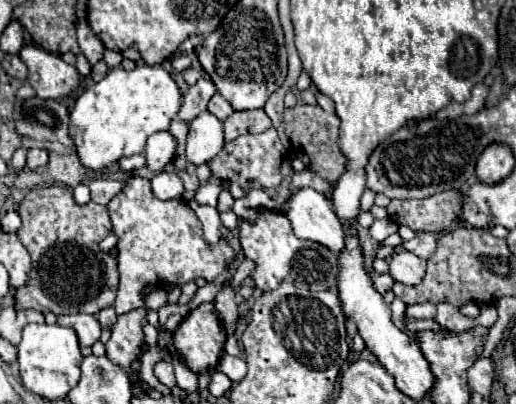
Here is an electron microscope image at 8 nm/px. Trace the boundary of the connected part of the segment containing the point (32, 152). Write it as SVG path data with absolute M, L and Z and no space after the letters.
M30 147L28 149L28 155L26 155L26 167L30 171L36 171L40 167L44 167L48 163L48 153L46 149L40 149L40 147Z

